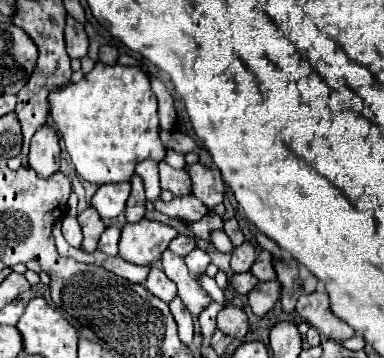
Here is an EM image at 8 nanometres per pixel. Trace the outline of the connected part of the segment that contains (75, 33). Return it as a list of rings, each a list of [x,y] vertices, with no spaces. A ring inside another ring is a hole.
[[[67,16],[65,46],[67,46],[67,54],[69,54],[71,58],[79,58],[79,60],[81,60],[81,58],[87,56],[87,52],[89,52],[87,34],[85,34],[83,26],[81,26],[75,18],[71,18],[71,16]]]

